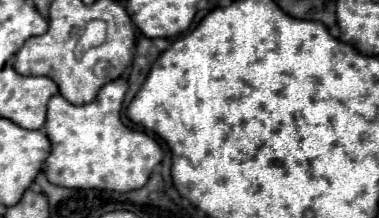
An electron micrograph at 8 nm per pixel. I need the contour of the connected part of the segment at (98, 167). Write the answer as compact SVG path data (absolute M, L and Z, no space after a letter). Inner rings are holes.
M120 76L104 84L100 94L82 106L70 104L60 94L52 96L44 124L44 132L52 142L52 152L46 158L46 176L52 184L82 190L130 192L148 182L154 166L162 162L164 154L156 138L122 122L120 110L126 90L128 76Z

